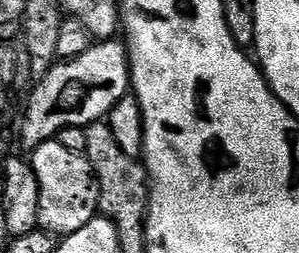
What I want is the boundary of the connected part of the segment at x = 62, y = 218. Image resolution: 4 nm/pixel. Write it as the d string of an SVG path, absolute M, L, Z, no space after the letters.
M53 139L43 141L36 149L31 150L30 164L34 175L38 175L39 228L43 232L51 235L67 235L86 227L90 219L98 216L100 184L85 154L66 151L66 147L62 147L59 139Z

